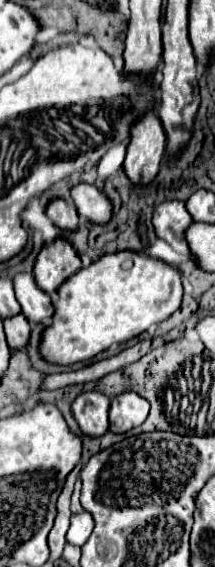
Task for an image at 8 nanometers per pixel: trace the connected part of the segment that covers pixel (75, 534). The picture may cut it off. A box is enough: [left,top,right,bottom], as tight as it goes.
[65,511,93,541]

